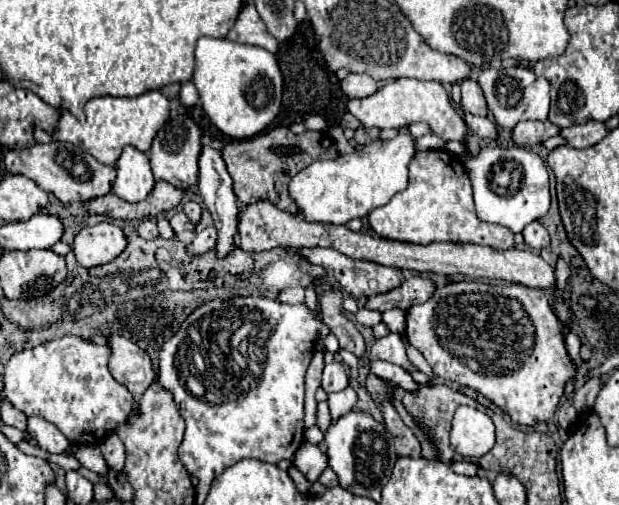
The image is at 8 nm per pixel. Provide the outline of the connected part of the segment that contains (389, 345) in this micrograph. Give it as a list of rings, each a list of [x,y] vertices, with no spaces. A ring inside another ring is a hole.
[[[389,333],[387,337],[375,341],[375,345],[369,351],[369,361],[375,361],[375,359],[383,359],[383,361],[389,361],[389,363],[395,363],[395,365],[407,369],[419,385],[433,385],[433,381],[425,373],[417,371],[409,363],[407,353],[405,353],[405,341],[399,333]]]

